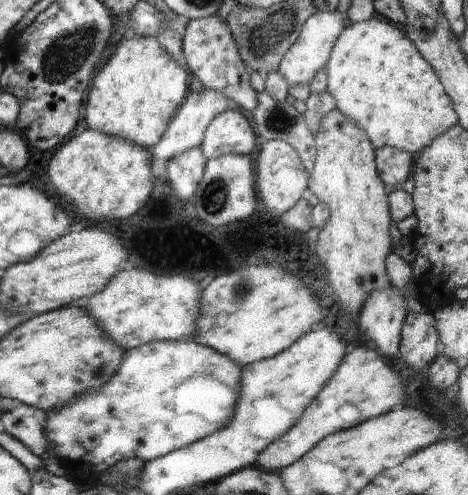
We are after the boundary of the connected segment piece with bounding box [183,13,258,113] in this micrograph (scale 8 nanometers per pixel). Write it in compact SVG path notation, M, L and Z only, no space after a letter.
M217 13L188 22L185 31L183 54L186 63L184 66L189 74L198 77L204 89L222 94L226 99L234 102L235 106L252 113L258 105L257 92L251 86L250 75L238 55L227 22Z

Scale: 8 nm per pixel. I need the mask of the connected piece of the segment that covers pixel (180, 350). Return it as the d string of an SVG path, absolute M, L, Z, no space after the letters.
M193 339L155 341L126 349L119 370L97 391L81 393L72 403L45 412L45 438L50 455L69 460L75 466L91 466L94 474L100 474L124 460L150 461L188 447L229 424L239 400L241 368Z

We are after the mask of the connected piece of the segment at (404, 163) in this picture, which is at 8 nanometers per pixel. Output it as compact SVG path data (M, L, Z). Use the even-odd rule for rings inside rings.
M383 147L375 150L375 166L388 192L400 188L411 177L413 162L414 156L401 149Z

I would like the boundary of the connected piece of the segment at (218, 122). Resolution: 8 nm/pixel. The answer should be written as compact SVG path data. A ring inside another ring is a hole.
M235 108L212 120L199 148L207 160L225 155L249 156L256 144L254 136L248 120Z

